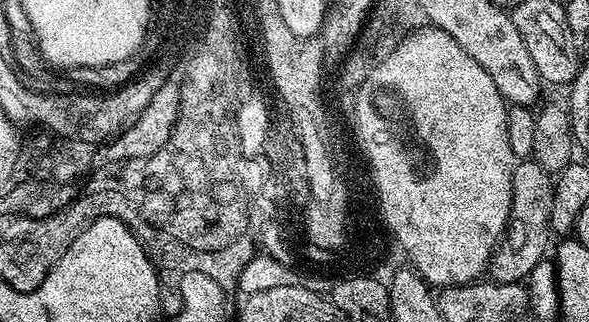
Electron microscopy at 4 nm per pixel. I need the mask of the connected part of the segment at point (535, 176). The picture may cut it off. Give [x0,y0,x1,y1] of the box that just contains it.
[487,159,554,285]

